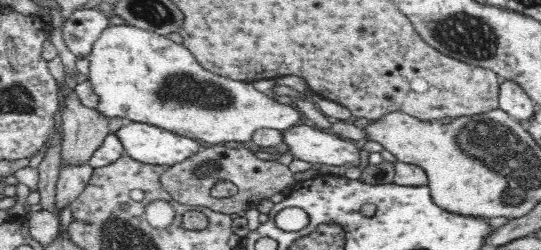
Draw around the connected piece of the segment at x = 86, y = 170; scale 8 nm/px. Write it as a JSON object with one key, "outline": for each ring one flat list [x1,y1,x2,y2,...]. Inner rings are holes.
{"outline":[[61,162,56,182,56,206,59,210,79,196,92,174,93,167,88,162]]}

